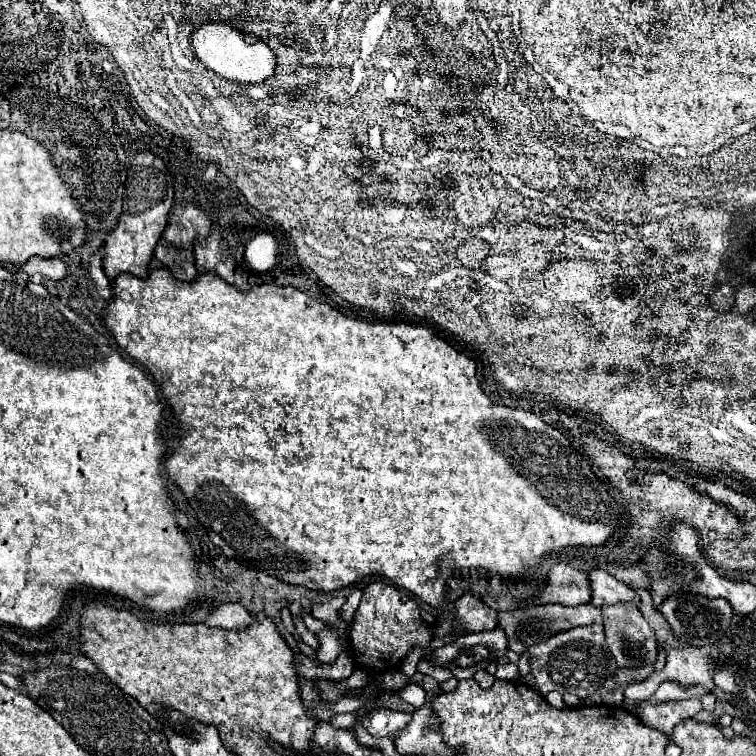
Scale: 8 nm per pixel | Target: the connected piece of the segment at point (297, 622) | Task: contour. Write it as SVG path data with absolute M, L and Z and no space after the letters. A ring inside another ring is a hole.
M294 616L294 626L296 626L296 632L300 634L300 638L308 644L308 646L312 646L312 648L318 648L318 636L316 634L312 634L306 626L304 626L304 622L302 622L302 618L296 618Z

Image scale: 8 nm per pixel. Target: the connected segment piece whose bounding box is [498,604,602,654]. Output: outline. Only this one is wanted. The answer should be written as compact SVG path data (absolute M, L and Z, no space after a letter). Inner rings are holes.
M546 604L546 606L532 606L526 610L516 610L516 612L500 612L500 628L504 628L510 650L522 654L530 646L540 644L544 638L550 638L552 634L576 628L576 626L588 626L588 624L602 624L600 608L592 604L580 604L580 606L562 606L562 604Z

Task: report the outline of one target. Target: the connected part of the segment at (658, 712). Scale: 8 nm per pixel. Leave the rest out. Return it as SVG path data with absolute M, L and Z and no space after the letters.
M680 700L680 702L644 702L638 706L636 714L642 716L640 720L646 726L652 726L664 734L670 734L672 728L686 720L696 716L702 710L700 700Z

